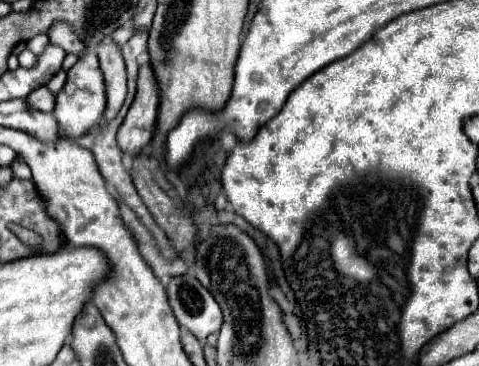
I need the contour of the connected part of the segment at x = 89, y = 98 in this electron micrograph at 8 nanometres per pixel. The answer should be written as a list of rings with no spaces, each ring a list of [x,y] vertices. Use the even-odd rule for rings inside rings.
[[[86,50],[84,56],[68,70],[68,80],[66,80],[64,88],[60,90],[60,94],[56,96],[54,118],[58,120],[58,124],[66,136],[84,136],[104,116],[104,108],[106,108],[104,76],[100,72],[98,58]]]

